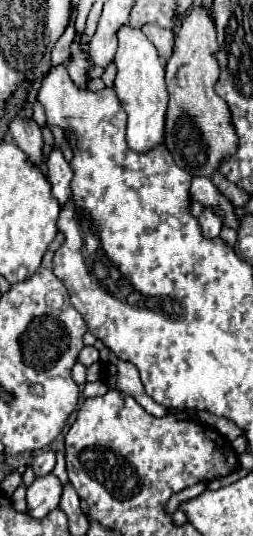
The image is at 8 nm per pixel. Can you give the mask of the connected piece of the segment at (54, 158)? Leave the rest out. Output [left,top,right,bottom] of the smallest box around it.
[48,149,72,205]

